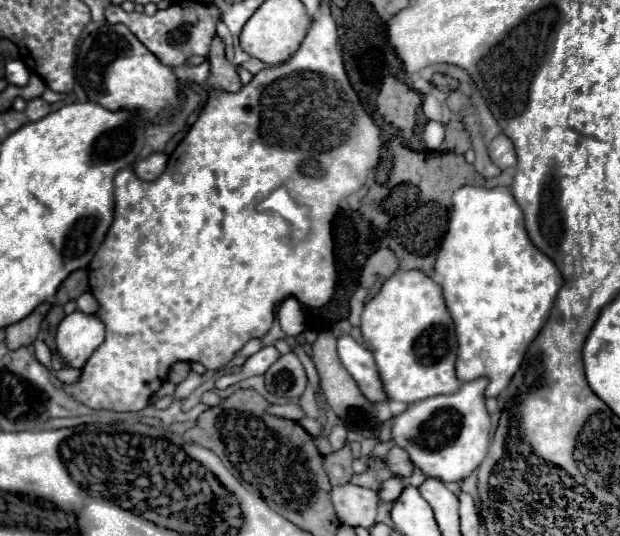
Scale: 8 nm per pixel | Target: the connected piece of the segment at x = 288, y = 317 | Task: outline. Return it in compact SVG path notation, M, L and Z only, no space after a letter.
M288 297L280 305L278 323L280 323L286 337L296 337L296 335L304 333L304 317L302 317L302 307L300 307L298 299Z

